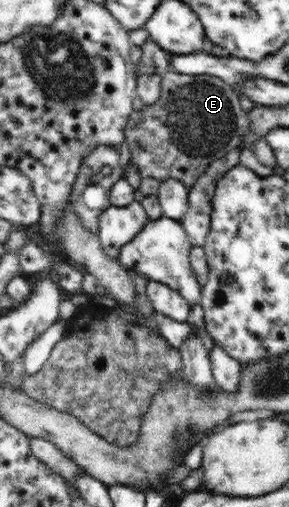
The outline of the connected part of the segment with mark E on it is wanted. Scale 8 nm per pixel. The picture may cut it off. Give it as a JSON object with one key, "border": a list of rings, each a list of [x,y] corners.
{"border":[[[169,71],[162,75],[161,93],[158,102],[142,111],[134,111],[125,125],[125,135],[131,151],[130,163],[138,164],[141,178],[154,177],[161,182],[172,178],[182,182],[189,188],[210,167],[214,161],[222,159],[232,149],[244,145],[244,135],[250,127],[249,113],[242,110],[239,95],[213,75],[184,75]]]}

